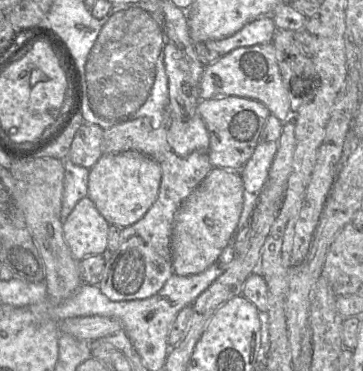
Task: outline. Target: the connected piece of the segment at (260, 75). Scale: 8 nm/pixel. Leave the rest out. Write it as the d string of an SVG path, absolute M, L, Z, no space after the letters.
M272 42L236 48L206 65L199 82L199 96L201 100L225 96L254 99L264 104L270 115L277 117L282 123L294 119Z

